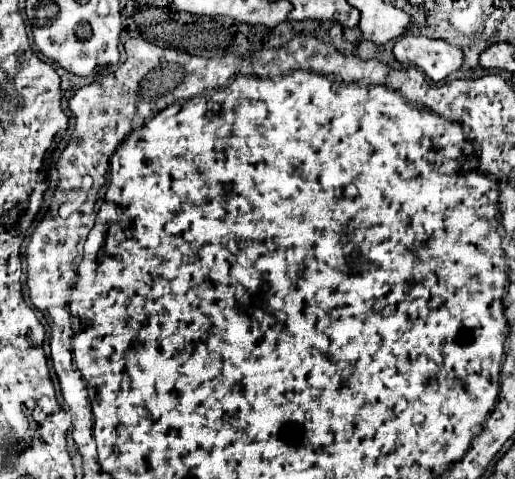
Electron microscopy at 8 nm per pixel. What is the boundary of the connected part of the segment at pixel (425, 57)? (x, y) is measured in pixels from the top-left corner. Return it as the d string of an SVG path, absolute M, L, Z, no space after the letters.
M425 36L399 38L393 54L401 64L415 64L417 68L421 68L433 82L447 78L463 64L461 48Z

